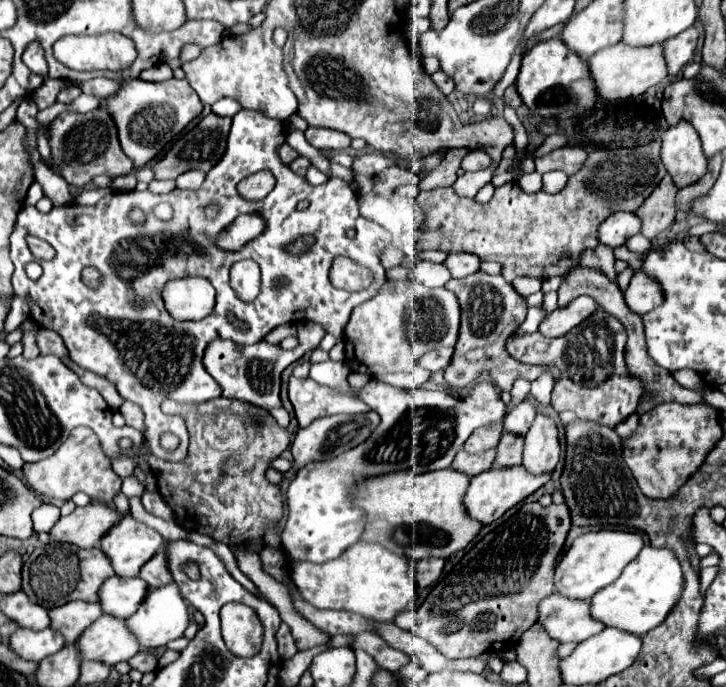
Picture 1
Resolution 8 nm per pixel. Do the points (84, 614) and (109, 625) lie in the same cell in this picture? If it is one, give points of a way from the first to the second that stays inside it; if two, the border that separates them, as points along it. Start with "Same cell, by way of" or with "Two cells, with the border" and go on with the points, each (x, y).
Two cells, with the border (75, 643), (81, 637), (81, 634), (83, 634), (83, 632), (85, 632), (85, 630), (93, 622), (96, 622), (101, 616), (103, 616), (104, 613)

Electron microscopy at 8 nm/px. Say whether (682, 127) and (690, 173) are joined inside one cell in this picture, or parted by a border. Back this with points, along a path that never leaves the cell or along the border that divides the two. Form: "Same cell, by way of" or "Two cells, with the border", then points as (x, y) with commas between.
Same cell, by way of (687, 162)

